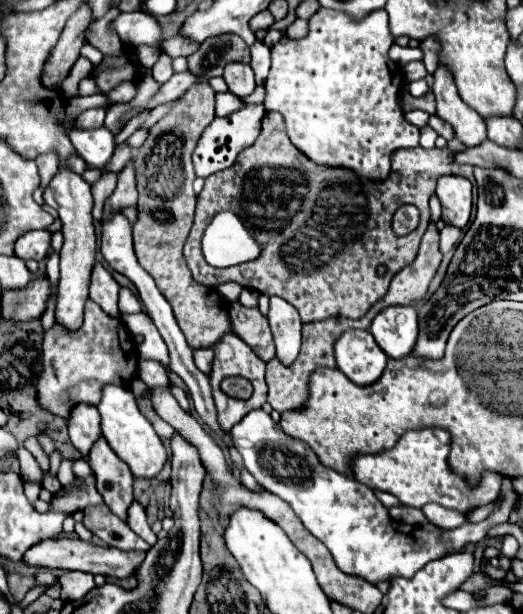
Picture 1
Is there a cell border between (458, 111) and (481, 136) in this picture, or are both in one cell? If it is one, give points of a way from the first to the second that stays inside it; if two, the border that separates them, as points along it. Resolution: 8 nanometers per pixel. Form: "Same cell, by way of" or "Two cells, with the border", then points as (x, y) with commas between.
Same cell, by way of (470, 124)

